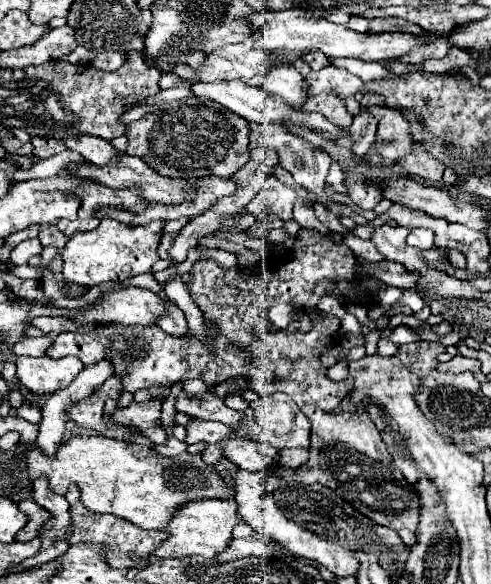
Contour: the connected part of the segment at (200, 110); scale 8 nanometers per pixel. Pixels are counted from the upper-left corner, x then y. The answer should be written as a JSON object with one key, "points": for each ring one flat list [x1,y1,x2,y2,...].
{"points":[[176,100,168,104,166,110,148,114,132,122,126,130,130,142,126,154,140,156,150,168,168,178,202,178,202,176,222,176,228,178,238,172,248,160,248,122,238,118,234,112,218,106,216,102,196,100]]}

